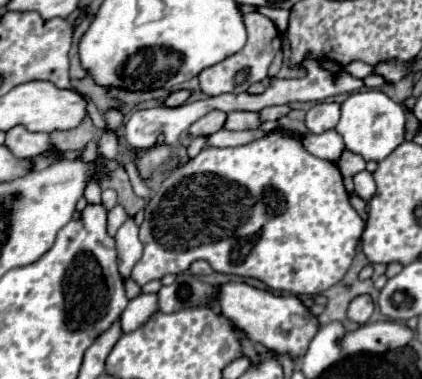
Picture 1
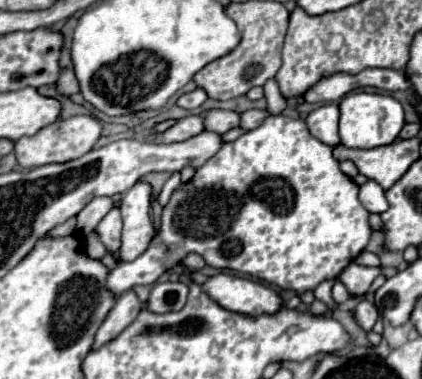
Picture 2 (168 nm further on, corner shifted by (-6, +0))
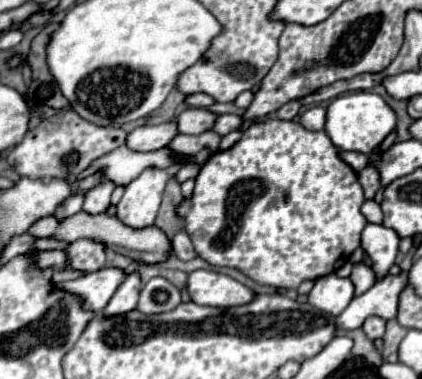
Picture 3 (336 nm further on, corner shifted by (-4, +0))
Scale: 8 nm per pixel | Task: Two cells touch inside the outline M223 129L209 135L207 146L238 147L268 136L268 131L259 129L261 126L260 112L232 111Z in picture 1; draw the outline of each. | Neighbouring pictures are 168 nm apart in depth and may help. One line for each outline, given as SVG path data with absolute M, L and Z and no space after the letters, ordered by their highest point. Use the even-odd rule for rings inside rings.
M232 111L227 113L228 118L224 129L231 131L256 130L261 126L260 112L257 111Z
M223 128L209 135L207 146L221 148L238 147L257 141L257 139L266 137L268 134L268 131L263 131L262 129L231 131Z

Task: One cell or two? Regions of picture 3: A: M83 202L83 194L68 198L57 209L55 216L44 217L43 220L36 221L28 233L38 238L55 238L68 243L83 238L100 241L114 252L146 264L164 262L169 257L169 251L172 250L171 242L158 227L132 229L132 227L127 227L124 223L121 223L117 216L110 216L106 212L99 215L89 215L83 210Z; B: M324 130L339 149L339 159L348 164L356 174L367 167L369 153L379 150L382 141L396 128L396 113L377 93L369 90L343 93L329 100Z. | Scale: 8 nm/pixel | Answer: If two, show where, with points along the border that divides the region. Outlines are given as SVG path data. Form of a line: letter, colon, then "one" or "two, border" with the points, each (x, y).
A: two, border (82, 210), (60, 221), (54, 217)
B: two, border (339, 150), (363, 152), (368, 155)

